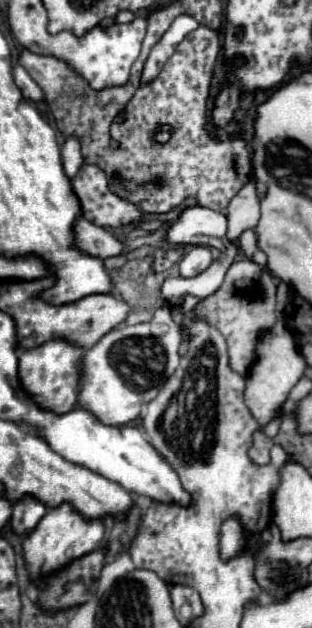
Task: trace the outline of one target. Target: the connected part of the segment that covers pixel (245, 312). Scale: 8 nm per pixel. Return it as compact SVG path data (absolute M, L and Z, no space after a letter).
M243 259L233 263L228 269L219 291L203 299L203 303L193 309L195 315L207 319L213 327L223 333L229 347L231 367L241 375L247 375L251 363L255 361L255 345L261 333L277 321L275 289L277 281L269 271L261 269L260 265L249 259Z

